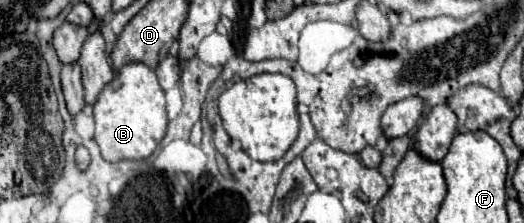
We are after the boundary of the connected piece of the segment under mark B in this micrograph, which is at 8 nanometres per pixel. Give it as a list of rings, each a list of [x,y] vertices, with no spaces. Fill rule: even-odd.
[[[139,62],[123,66],[115,74],[113,82],[103,88],[99,100],[93,106],[95,142],[101,148],[101,156],[107,162],[149,158],[167,134],[169,118],[165,106],[165,92],[151,68]]]

